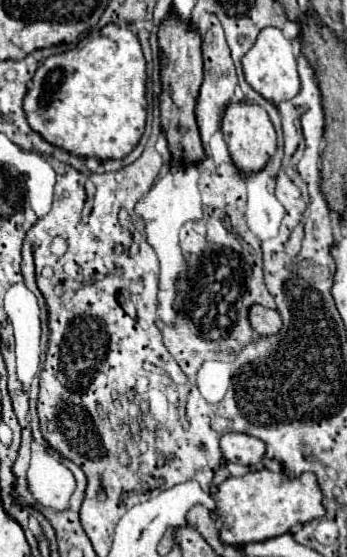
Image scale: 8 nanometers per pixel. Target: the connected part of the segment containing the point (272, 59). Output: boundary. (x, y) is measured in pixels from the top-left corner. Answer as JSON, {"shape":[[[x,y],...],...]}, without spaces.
{"shape":[[[267,27],[259,33],[255,45],[243,57],[243,73],[245,73],[247,83],[273,105],[293,99],[301,89],[301,81],[299,81],[299,73],[297,73],[297,59],[293,55],[293,45],[289,39],[283,37],[281,29],[275,29],[275,27]]]}

